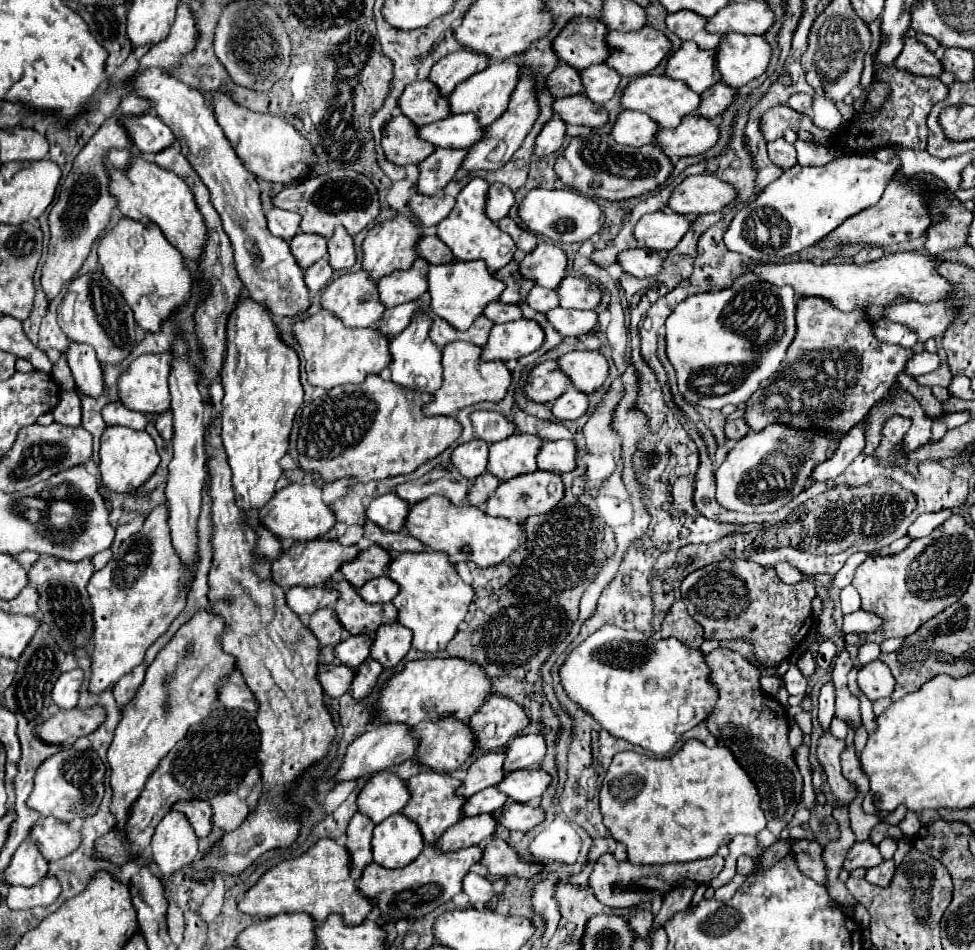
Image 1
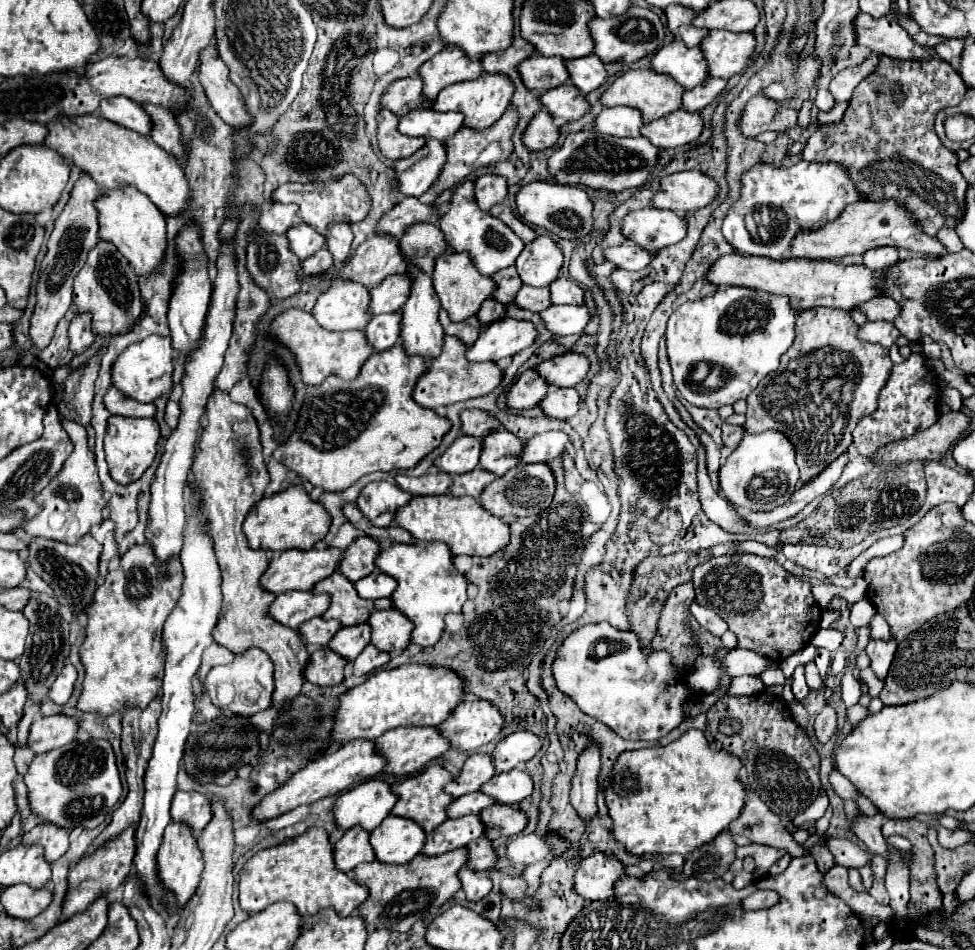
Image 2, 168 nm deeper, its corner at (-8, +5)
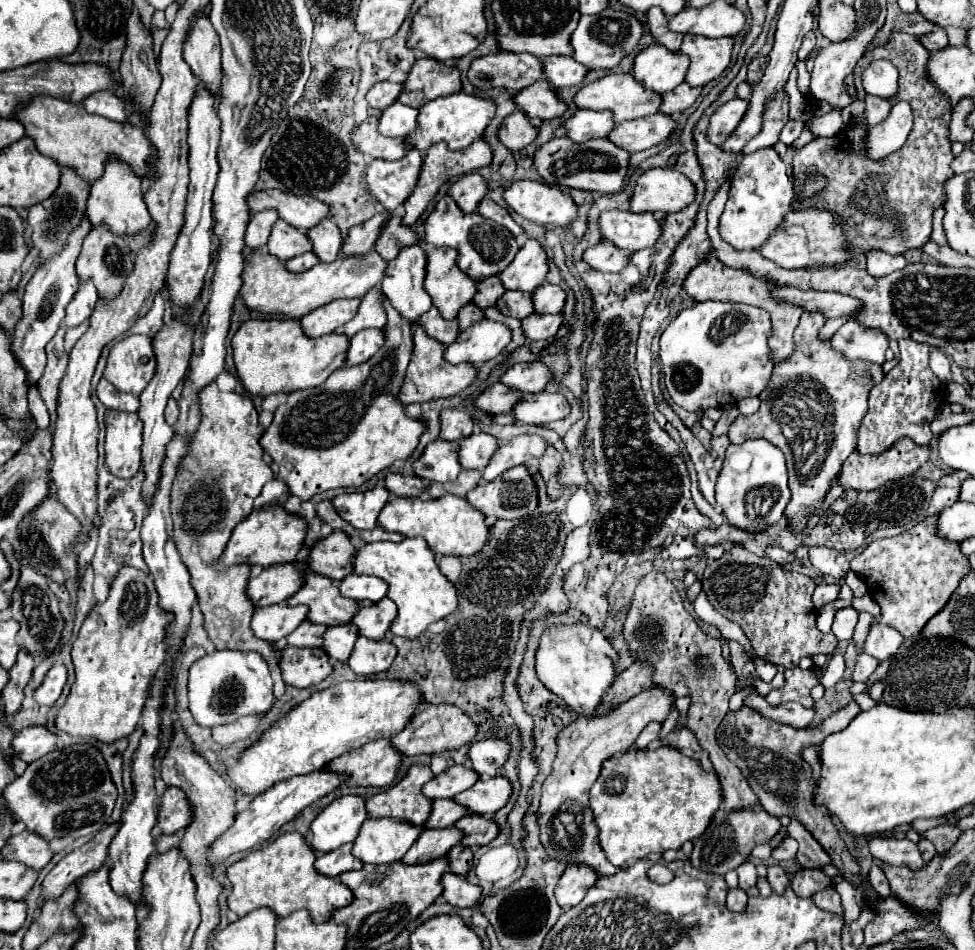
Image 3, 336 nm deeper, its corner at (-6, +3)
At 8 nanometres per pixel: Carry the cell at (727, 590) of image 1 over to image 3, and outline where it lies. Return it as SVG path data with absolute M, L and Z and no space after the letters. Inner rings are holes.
M734 546L726 550L718 560L710 560L702 578L702 590L708 594L710 604L728 620L736 622L748 636L752 644L752 656L784 668L796 668L800 658L804 656L832 654L838 646L838 638L834 634L822 634L816 628L816 608L812 604L814 588L816 584L810 576L800 572L784 572L784 568L774 560L756 556L744 550L742 546Z

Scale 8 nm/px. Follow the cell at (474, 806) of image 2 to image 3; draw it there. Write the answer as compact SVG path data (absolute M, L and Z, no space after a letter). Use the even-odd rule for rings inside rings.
M432 800L432 812L430 812L424 828L450 828L462 816L466 816L466 810L462 806L456 806L456 802Z

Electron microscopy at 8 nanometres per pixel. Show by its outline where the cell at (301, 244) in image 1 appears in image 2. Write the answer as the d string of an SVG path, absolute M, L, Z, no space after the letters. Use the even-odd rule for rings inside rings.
M296 222L288 232L286 232L288 240L290 240L290 248L292 252L300 258L306 260L306 256L314 256L318 250L322 250L326 246L326 238L322 234L318 234L314 228L310 228L304 222Z

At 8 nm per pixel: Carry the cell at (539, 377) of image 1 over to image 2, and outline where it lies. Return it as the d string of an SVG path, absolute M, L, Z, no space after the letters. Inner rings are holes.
M530 368L510 388L508 406L514 408L514 410L534 408L544 400L544 396L548 394L550 388L552 388L550 382L546 382L534 368Z

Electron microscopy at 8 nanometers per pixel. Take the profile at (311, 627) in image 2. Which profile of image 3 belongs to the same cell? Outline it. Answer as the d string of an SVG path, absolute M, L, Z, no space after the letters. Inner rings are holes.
M304 620L286 640L288 646L296 646L296 648L318 648L324 636L324 630L328 626L324 624L312 624L308 620Z

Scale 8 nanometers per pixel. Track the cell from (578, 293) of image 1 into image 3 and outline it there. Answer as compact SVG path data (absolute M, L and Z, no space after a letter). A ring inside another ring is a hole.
M544 282L540 288L532 292L532 304L536 312L548 312L548 314L560 314L564 308L566 294L560 286L552 286Z

